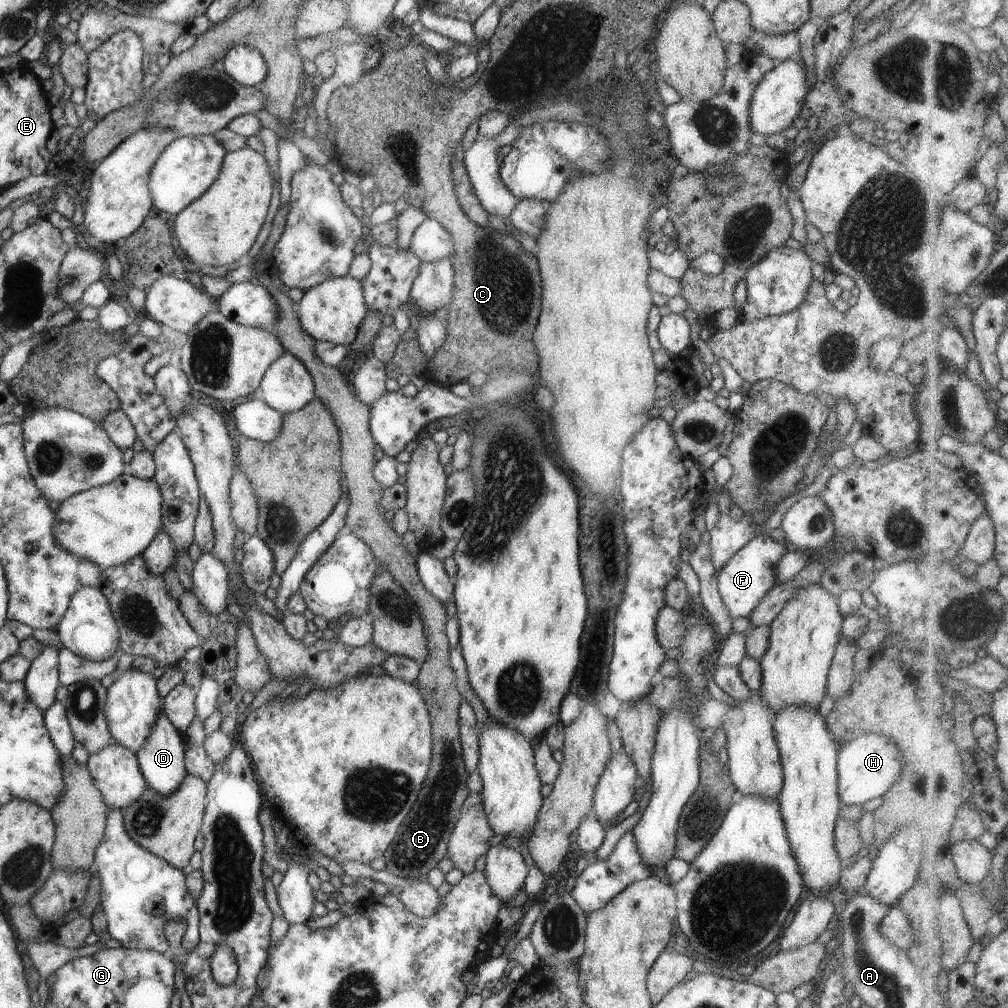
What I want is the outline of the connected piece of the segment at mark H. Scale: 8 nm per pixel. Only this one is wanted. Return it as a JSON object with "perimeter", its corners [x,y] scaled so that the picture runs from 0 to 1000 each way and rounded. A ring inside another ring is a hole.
{"perimeter":[[[859,727],[840,735],[829,748],[830,788],[836,799],[856,798],[875,788],[889,775],[897,758],[892,741],[874,727]]]}

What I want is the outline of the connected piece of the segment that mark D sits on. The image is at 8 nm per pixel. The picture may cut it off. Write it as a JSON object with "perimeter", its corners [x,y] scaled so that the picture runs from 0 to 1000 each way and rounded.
{"perimeter":[[[159,696],[159,706],[150,721],[148,730],[134,746],[138,764],[144,773],[145,780],[152,783],[152,786],[163,791],[170,789],[187,768],[183,759],[183,744],[185,743],[183,738],[183,728],[179,727],[168,716],[166,709],[161,705]]]}

